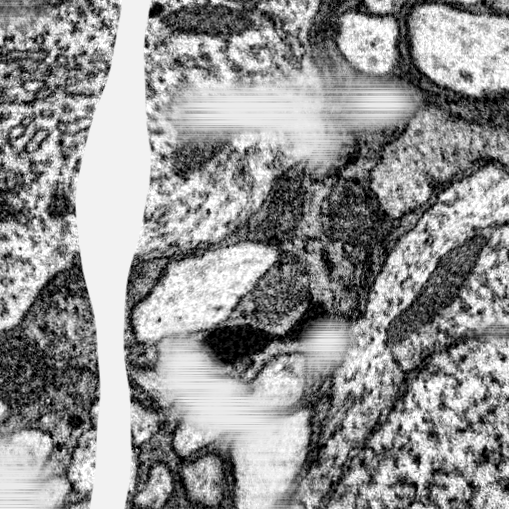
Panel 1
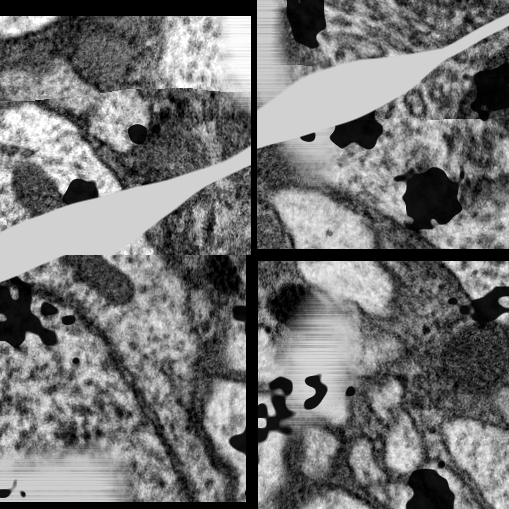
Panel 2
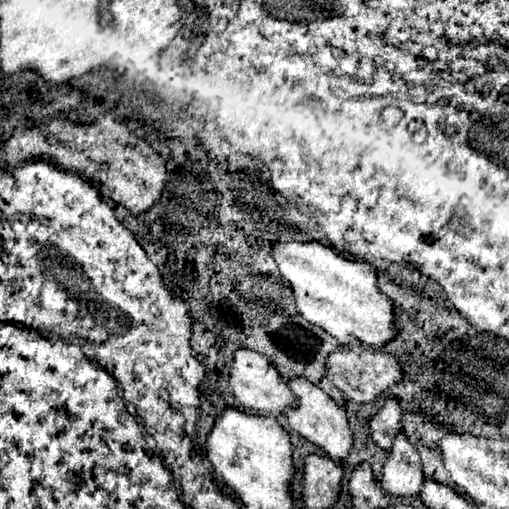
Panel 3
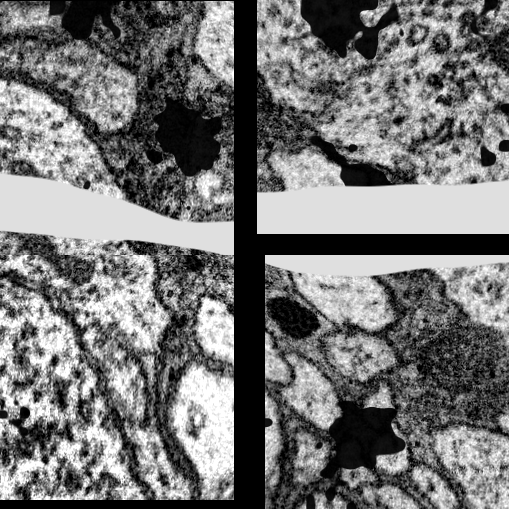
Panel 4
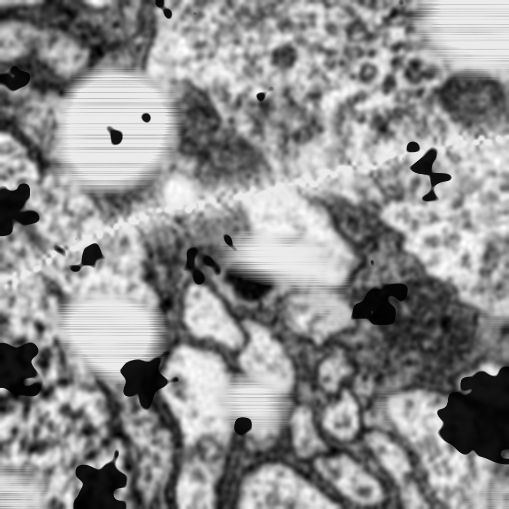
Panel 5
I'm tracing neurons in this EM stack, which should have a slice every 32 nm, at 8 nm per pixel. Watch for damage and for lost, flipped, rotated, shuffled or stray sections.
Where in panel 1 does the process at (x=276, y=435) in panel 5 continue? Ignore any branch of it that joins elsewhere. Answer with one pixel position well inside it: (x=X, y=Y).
(x=205, y=479)

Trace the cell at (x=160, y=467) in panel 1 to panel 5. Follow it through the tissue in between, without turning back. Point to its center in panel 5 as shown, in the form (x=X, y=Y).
(x=306, y=441)

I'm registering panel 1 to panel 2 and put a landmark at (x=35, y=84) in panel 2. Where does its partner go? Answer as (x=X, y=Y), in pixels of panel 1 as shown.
(x=447, y=143)

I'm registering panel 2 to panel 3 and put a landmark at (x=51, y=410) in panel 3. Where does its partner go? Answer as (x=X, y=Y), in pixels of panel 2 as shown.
(x=45, y=367)

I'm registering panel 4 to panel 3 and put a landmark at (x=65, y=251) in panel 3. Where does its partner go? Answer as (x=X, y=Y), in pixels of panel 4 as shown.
(x=34, y=163)

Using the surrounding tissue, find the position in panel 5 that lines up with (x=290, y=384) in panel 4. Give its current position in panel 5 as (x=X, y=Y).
(x=241, y=347)

